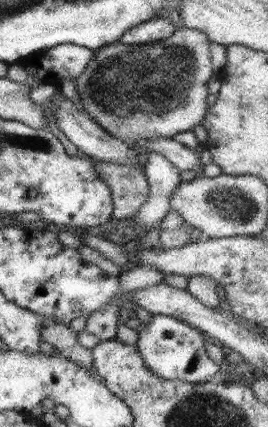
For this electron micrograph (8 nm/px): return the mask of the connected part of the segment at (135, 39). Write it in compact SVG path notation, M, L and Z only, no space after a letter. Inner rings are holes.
M157 17L136 24L126 30L116 41L123 45L143 45L173 36L176 26L169 18Z

